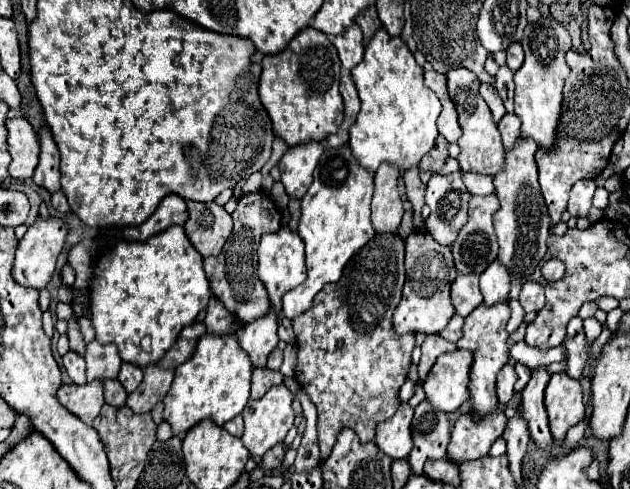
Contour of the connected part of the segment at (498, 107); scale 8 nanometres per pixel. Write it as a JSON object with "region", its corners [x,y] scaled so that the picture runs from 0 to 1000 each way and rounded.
{"region":[[[762,170],[762,194],[768,198],[771,215],[778,219],[778,227],[784,235],[784,247],[790,247],[803,231],[803,223],[800,223],[800,211],[797,211],[787,178],[778,174],[778,170]]]}

